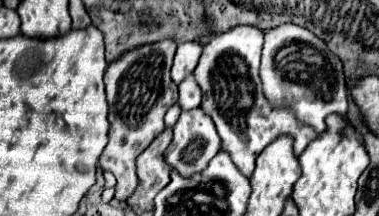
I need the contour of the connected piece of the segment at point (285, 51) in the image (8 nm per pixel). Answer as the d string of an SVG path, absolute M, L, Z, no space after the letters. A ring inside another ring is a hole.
M282 23L266 31L260 79L264 95L274 107L288 107L298 121L314 127L318 133L326 129L326 115L340 113L346 117L348 91L342 59L330 51L328 43L310 29L296 23Z

